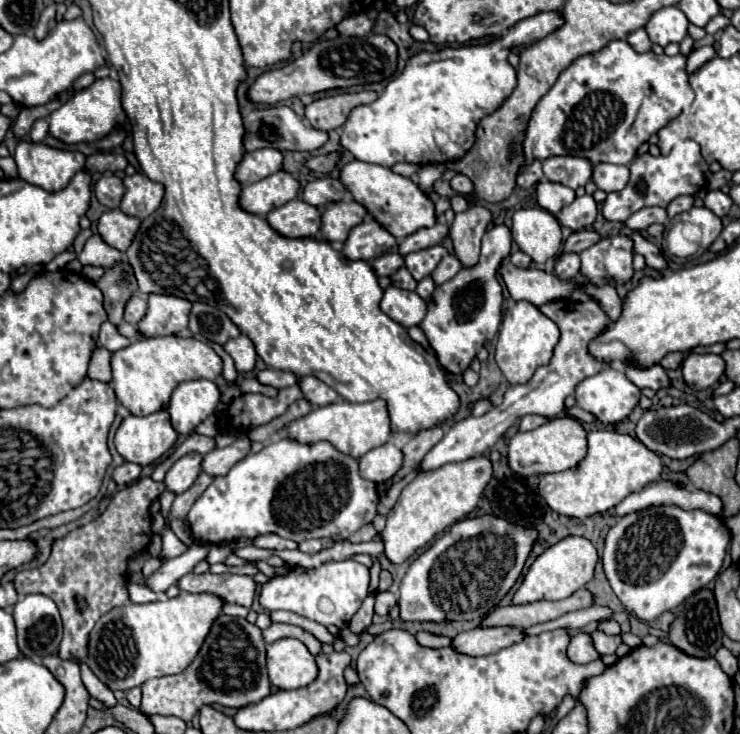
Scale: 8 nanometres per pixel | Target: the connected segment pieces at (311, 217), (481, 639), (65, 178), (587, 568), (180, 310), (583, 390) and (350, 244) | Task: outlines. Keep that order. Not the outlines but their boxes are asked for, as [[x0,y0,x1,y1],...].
[[266,198,320,238],[450,626,524,656],[14,142,86,192],[512,536,596,604],[136,294,192,338],[574,368,642,424],[342,218,396,260]]

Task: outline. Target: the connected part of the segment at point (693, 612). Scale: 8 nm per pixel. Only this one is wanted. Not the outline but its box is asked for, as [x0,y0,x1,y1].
[670,588,722,658]

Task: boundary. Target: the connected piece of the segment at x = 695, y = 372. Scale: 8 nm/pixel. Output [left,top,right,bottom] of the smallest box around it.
[682,352,724,390]

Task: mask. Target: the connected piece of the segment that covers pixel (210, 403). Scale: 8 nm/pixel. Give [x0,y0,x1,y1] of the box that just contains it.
[168,380,220,434]

